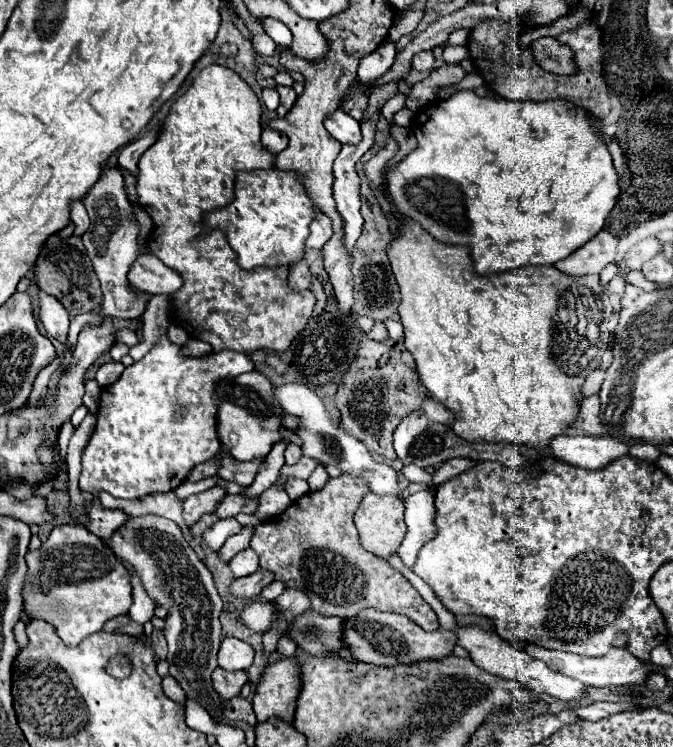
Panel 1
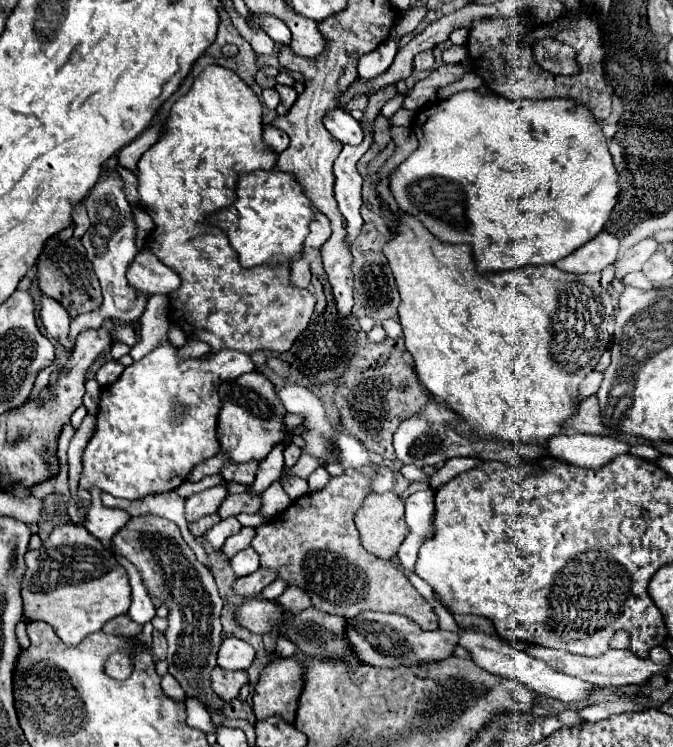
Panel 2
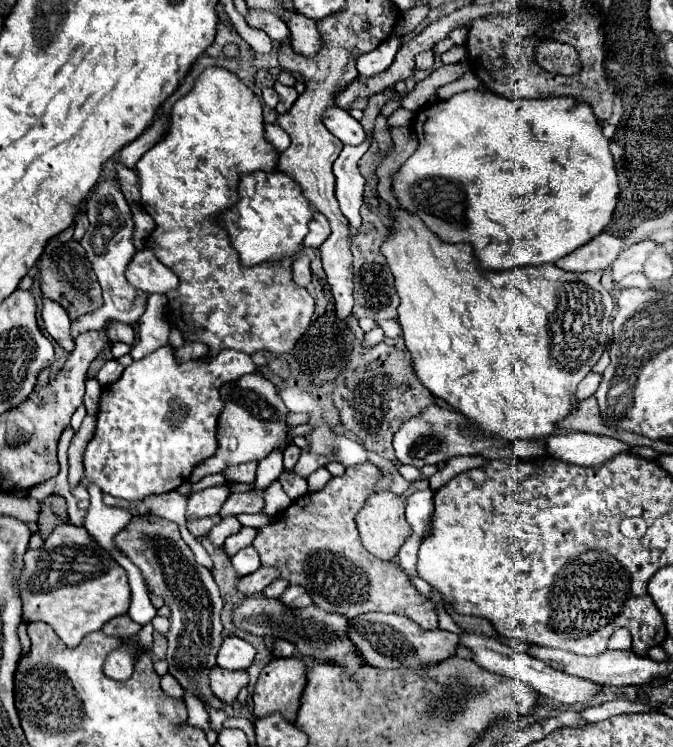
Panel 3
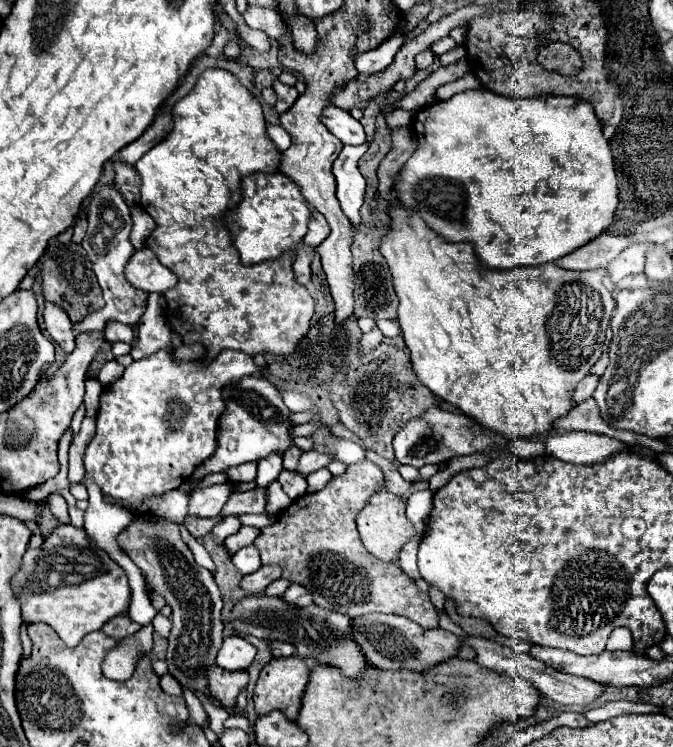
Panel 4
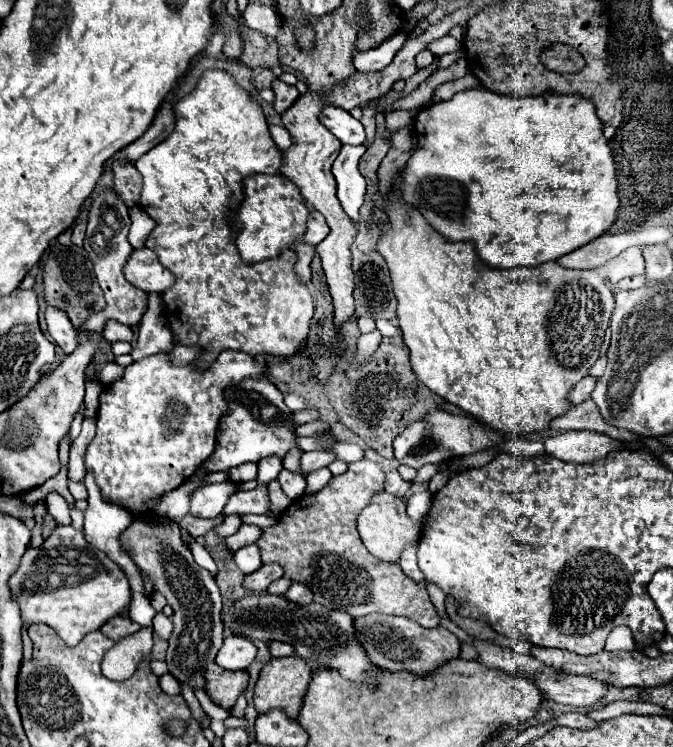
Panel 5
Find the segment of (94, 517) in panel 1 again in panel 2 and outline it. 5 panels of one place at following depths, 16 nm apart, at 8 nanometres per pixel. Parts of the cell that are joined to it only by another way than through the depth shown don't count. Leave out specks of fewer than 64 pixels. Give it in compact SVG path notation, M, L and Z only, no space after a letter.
M98 488L90 490L92 494L92 504L86 512L86 530L94 534L106 548L110 548L110 538L130 520L130 514L118 508L106 508L100 502L100 492Z

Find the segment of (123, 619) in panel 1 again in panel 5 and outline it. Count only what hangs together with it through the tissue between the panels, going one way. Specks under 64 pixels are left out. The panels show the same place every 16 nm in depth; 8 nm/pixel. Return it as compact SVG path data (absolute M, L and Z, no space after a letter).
M116 616L116 618L108 620L108 622L104 624L104 628L100 628L100 630L102 630L108 638L112 638L112 640L122 640L122 638L138 632L138 630L140 630L140 624L132 622L128 616Z

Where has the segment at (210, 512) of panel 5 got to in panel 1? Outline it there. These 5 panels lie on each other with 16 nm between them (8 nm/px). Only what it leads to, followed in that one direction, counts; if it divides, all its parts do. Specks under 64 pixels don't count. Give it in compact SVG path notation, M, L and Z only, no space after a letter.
M214 486L214 488L210 488L210 490L202 492L202 494L194 494L194 496L186 498L184 504L182 504L182 518L184 518L186 526L188 526L188 528L194 526L194 524L200 520L202 514L212 512L212 508L218 504L220 496L224 496L224 494L226 494L224 488Z

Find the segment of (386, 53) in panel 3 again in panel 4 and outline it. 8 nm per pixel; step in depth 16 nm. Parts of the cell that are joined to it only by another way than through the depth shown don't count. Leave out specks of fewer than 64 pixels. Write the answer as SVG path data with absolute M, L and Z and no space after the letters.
M394 34L388 40L384 40L384 44L380 44L380 48L374 48L370 52L364 52L360 56L356 56L356 68L360 74L376 74L382 72L384 68L388 68L396 56L396 52L400 50L404 42L404 36Z

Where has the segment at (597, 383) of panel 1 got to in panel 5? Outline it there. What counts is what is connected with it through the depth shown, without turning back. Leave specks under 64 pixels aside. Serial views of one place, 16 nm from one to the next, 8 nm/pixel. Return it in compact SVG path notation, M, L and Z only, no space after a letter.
M584 376L584 378L576 384L576 388L570 392L570 402L572 402L572 404L580 404L580 402L588 400L588 398L592 396L594 388L596 388L596 380L598 380L598 378L594 378L594 376Z

